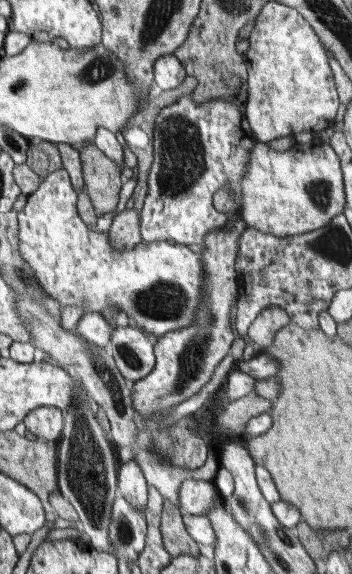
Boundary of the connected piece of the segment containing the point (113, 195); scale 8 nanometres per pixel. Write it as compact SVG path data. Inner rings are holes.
M92 143L80 149L85 189L100 214L114 212L123 184L117 162Z

